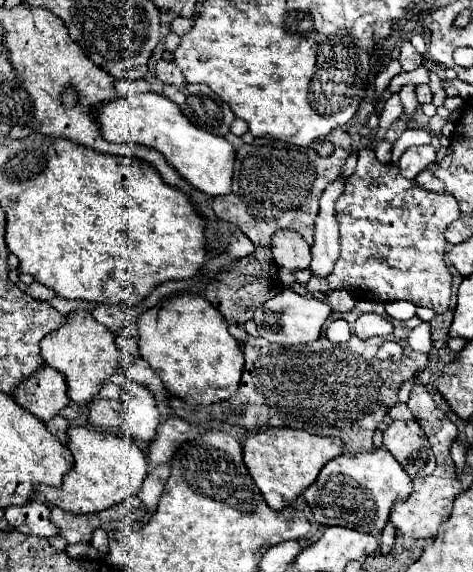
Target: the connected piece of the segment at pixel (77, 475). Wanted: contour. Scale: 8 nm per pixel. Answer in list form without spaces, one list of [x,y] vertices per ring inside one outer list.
[[[70,427],[66,445],[74,455],[72,471],[64,477],[62,487],[56,489],[40,485],[38,493],[48,505],[56,505],[68,513],[98,513],[116,503],[122,503],[128,497],[134,497],[134,485],[142,485],[148,475],[146,457],[130,437],[120,437],[92,427]]]

